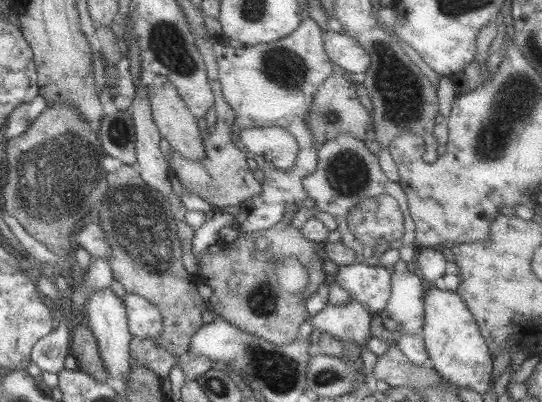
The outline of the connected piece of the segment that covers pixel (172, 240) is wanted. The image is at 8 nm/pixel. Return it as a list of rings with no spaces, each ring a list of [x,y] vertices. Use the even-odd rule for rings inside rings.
[[[121,164],[105,179],[107,191],[94,217],[111,250],[108,263],[112,279],[121,283],[126,292],[138,294],[158,309],[162,328],[153,342],[183,359],[190,347],[190,337],[203,325],[201,314],[209,303],[196,290],[198,277],[189,274],[182,265],[174,208],[146,185],[135,167]]]

